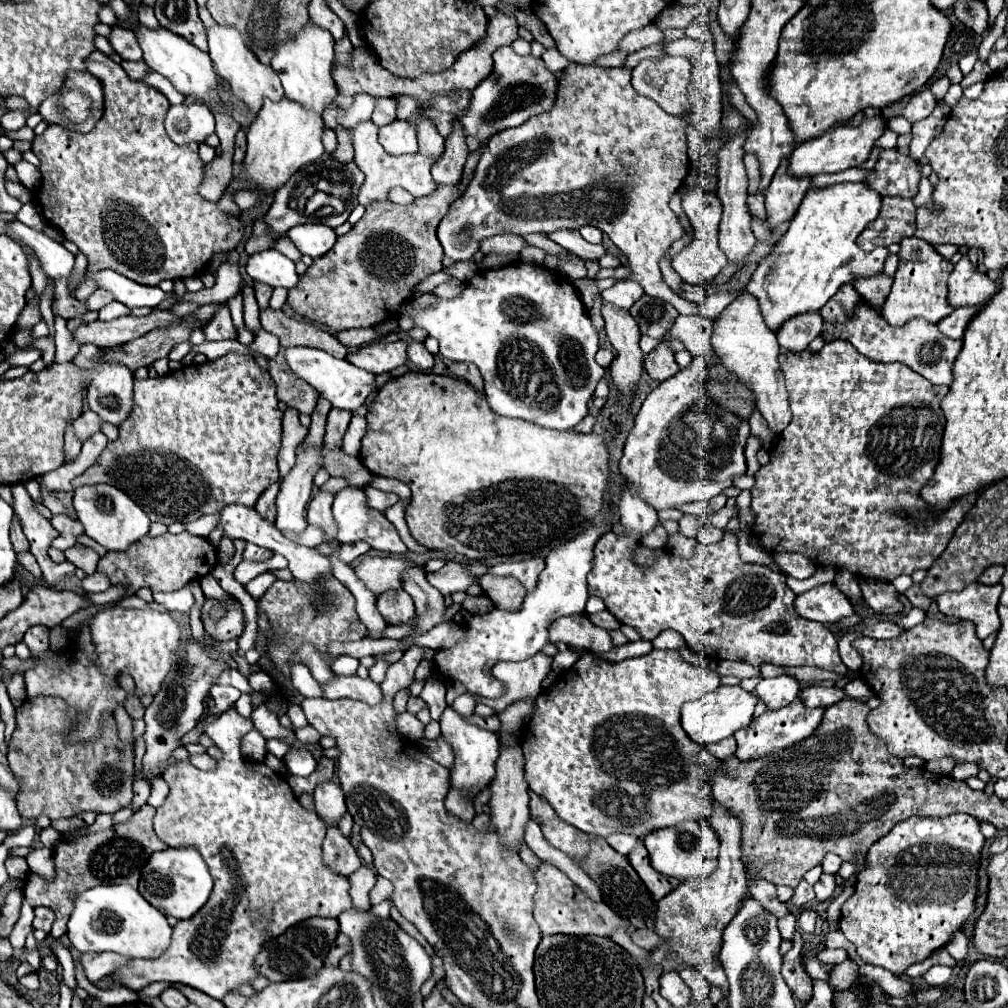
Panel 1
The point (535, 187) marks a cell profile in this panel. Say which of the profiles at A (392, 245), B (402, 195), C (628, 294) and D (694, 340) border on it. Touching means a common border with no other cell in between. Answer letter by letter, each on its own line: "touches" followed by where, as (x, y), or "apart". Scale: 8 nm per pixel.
A: touches (438, 226)
B: apart
C: touches (639, 284)
D: touches (688, 314)

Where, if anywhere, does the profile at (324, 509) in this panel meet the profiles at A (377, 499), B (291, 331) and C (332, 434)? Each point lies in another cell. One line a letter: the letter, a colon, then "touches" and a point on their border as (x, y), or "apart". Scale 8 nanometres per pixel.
A: apart
B: apart
C: apart

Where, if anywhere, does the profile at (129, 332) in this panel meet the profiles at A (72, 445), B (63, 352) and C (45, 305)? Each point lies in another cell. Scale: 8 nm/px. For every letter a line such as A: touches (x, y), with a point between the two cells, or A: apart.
A: apart
B: touches (76, 339)
C: apart

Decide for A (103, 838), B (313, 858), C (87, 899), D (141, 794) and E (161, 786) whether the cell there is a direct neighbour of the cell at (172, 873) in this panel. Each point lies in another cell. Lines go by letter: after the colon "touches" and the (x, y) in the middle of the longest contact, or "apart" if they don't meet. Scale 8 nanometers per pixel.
A: touches (146, 864)
B: touches (208, 871)
C: touches (151, 903)
D: apart
E: apart

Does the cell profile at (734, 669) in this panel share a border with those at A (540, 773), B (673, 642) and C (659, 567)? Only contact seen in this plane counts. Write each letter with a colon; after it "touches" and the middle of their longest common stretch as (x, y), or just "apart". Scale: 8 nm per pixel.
A: touches (716, 671)
B: apart
C: touches (737, 660)

